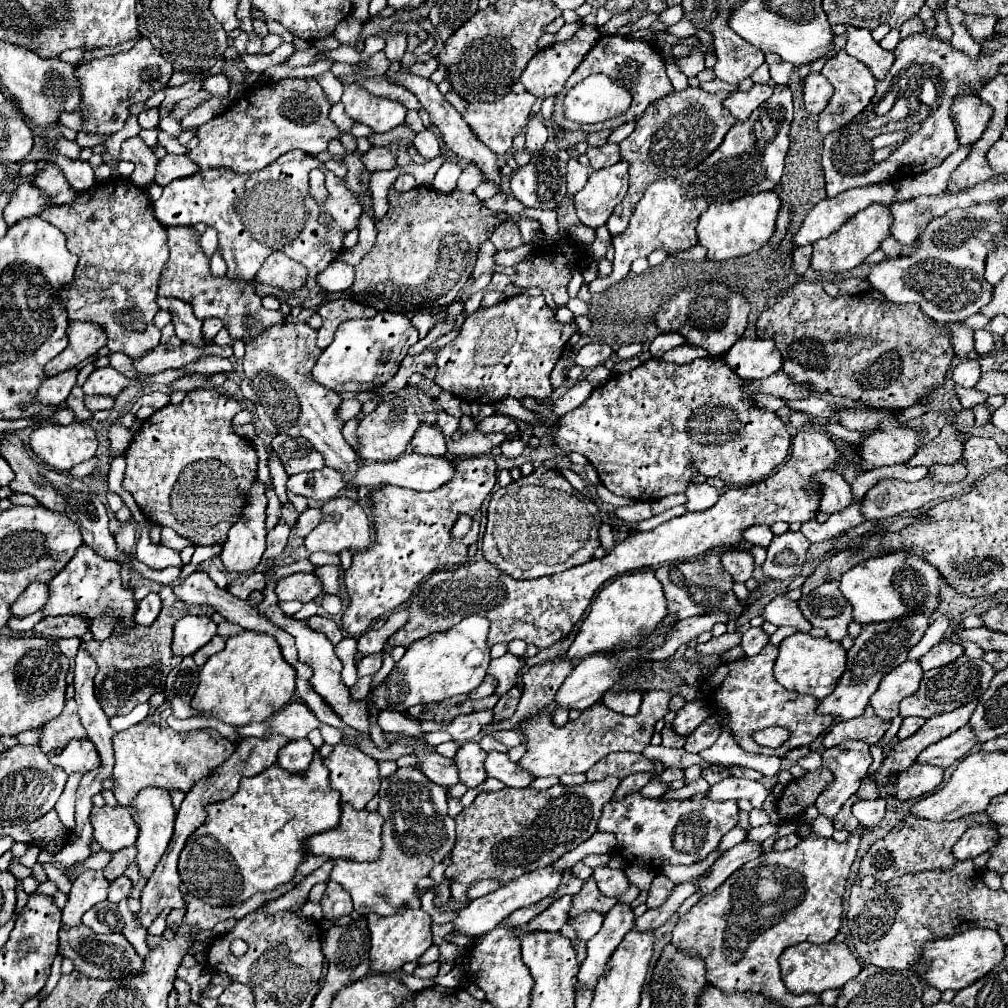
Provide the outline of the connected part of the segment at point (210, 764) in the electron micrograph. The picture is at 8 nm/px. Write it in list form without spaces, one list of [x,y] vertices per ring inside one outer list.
[[[148,715],[140,724],[114,734],[114,788],[116,800],[122,806],[130,806],[138,790],[148,786],[158,786],[166,790],[182,790],[188,792],[196,780],[212,774],[224,760],[234,754],[236,746],[222,738],[216,730],[190,730],[190,732],[174,732],[172,728],[160,728]]]

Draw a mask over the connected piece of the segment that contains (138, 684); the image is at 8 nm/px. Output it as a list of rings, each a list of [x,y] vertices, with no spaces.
[[[162,586],[160,598],[162,598],[162,612],[152,626],[134,626],[130,634],[112,634],[104,642],[96,642],[96,640],[82,642],[82,648],[98,664],[98,672],[94,676],[94,690],[96,690],[96,700],[100,702],[106,716],[124,716],[132,712],[138,704],[146,702],[152,694],[162,692],[166,684],[166,676],[178,662],[182,662],[182,658],[174,656],[170,650],[174,622],[186,614],[212,616],[214,612],[210,610],[210,606],[184,604],[182,600],[178,600],[178,596],[170,586]]]

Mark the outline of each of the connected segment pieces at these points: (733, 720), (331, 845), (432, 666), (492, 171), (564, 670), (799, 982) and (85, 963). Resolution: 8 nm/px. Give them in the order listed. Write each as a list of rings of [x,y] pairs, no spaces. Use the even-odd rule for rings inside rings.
[[[766,644],[756,656],[744,656],[738,662],[722,664],[712,676],[708,676],[708,684],[702,684],[704,694],[714,692],[714,702],[728,712],[730,716],[730,730],[744,752],[752,754],[768,754],[768,756],[784,756],[792,748],[808,746],[814,742],[822,732],[826,732],[834,724],[834,716],[818,714],[816,708],[820,704],[818,698],[802,696],[798,692],[788,692],[774,680],[772,668],[778,656],[778,646]],[[766,726],[782,726],[790,732],[790,738],[778,748],[764,748],[752,740],[752,732],[766,728]]]
[[[342,804],[342,814],[340,822],[336,828],[314,834],[312,838],[304,840],[304,848],[308,854],[316,856],[328,856],[332,860],[336,858],[352,858],[352,860],[376,860],[380,854],[380,828],[382,828],[382,816],[378,812],[368,812],[368,810],[354,810],[350,804]]]
[[[482,616],[464,618],[450,630],[430,634],[412,642],[400,662],[394,664],[392,672],[384,678],[382,686],[374,690],[372,702],[380,710],[408,710],[416,704],[442,702],[456,694],[470,694],[482,684],[486,668],[490,664],[490,646],[486,642],[490,622]],[[406,706],[406,708],[396,708]]]
[[[388,74],[386,78],[388,78],[388,80],[392,80],[392,82],[396,82],[396,84],[406,86],[410,92],[414,92],[414,94],[416,94],[416,98],[420,100],[422,108],[430,114],[432,124],[438,128],[438,132],[440,132],[440,136],[442,136],[444,146],[446,146],[446,150],[448,150],[448,152],[452,152],[454,156],[458,156],[458,158],[468,160],[470,164],[474,164],[474,166],[482,172],[484,182],[490,182],[490,184],[502,186],[502,176],[500,176],[498,156],[496,156],[492,150],[486,150],[486,146],[482,146],[480,142],[476,142],[474,134],[470,134],[470,128],[468,128],[468,126],[466,126],[466,122],[462,120],[460,112],[458,112],[456,108],[452,108],[452,106],[446,102],[444,94],[438,90],[438,86],[436,86],[434,82],[430,82],[430,80],[426,80],[426,78],[418,78],[418,76],[414,76],[414,74],[398,74],[398,78],[394,78],[394,74]]]
[[[558,656],[552,662],[528,668],[522,676],[524,694],[518,702],[514,716],[502,722],[492,722],[490,726],[486,726],[486,730],[482,730],[482,734],[492,734],[498,730],[514,730],[520,726],[520,722],[538,714],[542,708],[550,706],[554,702],[558,688],[568,678],[570,670],[574,670],[574,666],[566,656]]]
[[[826,942],[826,944],[796,944],[780,954],[780,968],[782,968],[782,980],[786,988],[792,994],[804,994],[804,992],[824,992],[830,988],[842,988],[848,980],[856,978],[862,970],[858,960],[852,956],[846,944]]]
[[[86,924],[78,926],[60,926],[60,954],[74,962],[74,968],[90,978],[126,978],[134,976],[142,968],[142,958],[136,954],[132,944],[122,934],[100,936],[92,932]]]

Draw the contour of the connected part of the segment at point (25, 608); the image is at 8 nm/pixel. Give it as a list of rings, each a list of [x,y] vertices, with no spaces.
[[[32,582],[16,602],[12,602],[10,612],[12,618],[26,618],[34,612],[38,612],[46,602],[46,584],[44,582]]]

